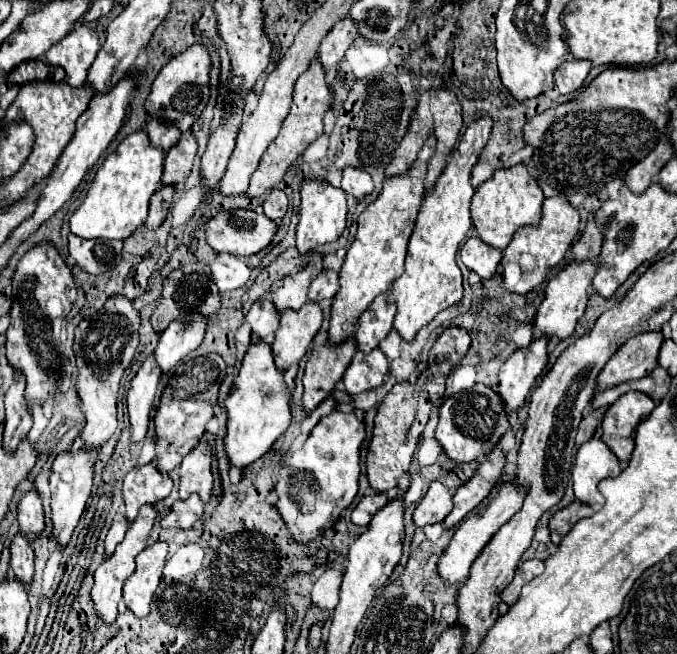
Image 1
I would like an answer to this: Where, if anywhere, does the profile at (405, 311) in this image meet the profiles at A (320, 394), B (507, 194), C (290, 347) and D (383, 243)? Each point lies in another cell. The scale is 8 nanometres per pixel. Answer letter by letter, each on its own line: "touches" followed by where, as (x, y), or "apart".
A: apart
B: touches (469, 207)
C: apart
D: touches (408, 240)

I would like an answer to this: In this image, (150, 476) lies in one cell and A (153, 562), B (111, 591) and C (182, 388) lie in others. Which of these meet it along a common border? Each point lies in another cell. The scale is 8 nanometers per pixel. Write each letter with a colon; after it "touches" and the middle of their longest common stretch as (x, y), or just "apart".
A: apart
B: touches (140, 508)
C: touches (158, 469)

